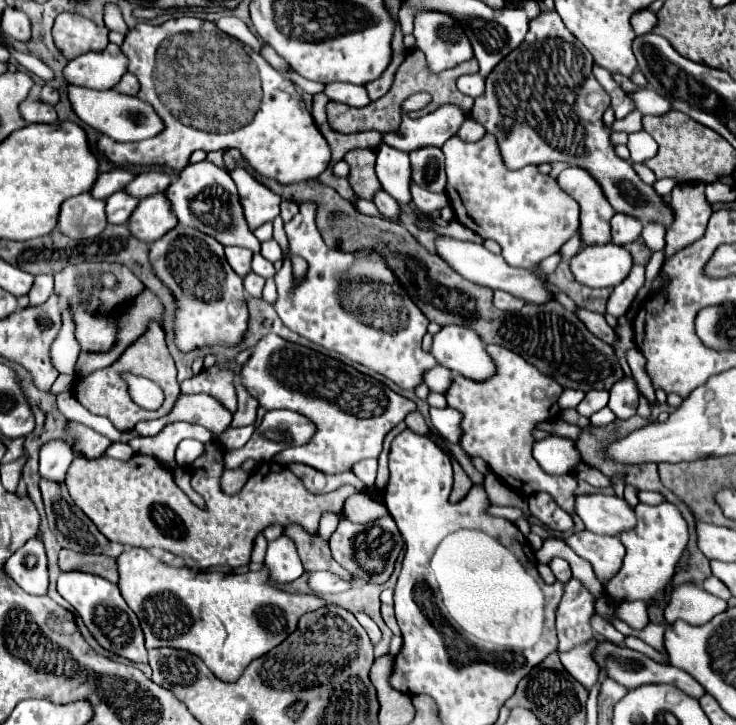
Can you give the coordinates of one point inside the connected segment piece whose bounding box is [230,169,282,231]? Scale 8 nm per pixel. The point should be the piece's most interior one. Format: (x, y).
(260, 205)

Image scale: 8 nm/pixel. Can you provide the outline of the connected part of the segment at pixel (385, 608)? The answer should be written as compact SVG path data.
M382 605L382 619L384 619L384 623L392 629L394 635L400 635L400 629L398 629L396 617L394 617L394 609L392 609L390 605Z

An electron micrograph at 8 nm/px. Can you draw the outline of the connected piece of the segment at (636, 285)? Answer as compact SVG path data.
M634 265L630 275L620 285L614 287L614 291L612 291L612 295L610 295L608 303L606 303L606 313L614 315L616 319L626 315L628 309L632 307L638 291L644 287L644 283L646 283L644 267L642 265Z

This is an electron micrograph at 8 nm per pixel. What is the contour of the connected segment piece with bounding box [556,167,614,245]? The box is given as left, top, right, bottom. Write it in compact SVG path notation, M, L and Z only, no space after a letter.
M566 167L558 175L558 185L580 203L580 237L584 245L606 245L610 241L612 205L604 197L598 181L580 167Z

